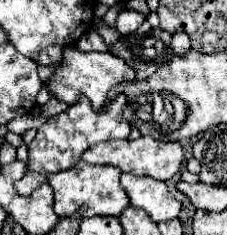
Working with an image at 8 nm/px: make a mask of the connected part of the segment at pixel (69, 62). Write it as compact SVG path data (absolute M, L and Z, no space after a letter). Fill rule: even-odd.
M65 47L61 67L57 67L55 75L49 79L49 91L69 105L73 105L75 101L79 101L81 95L85 95L91 101L93 109L101 109L107 91L123 81L135 81L135 71L113 53L81 53L77 47Z

